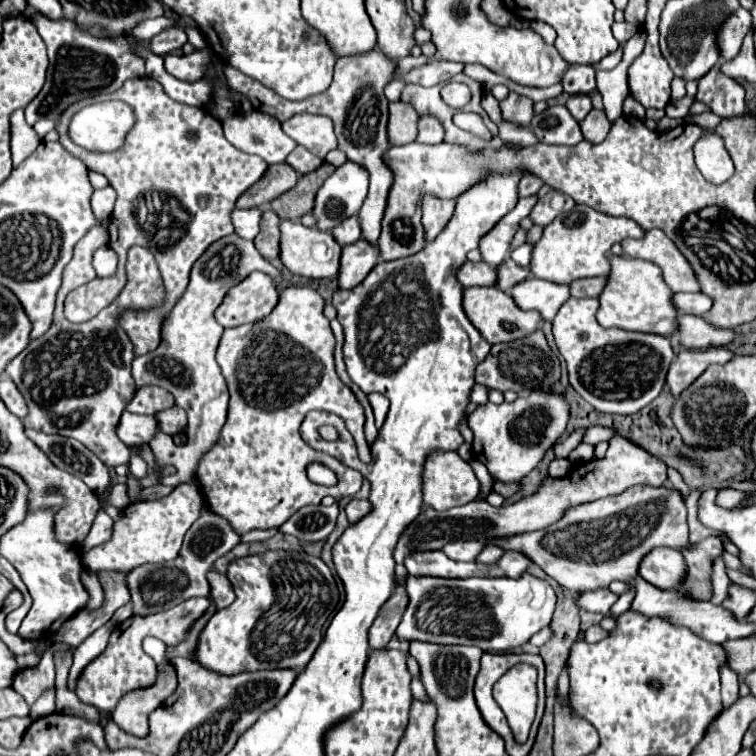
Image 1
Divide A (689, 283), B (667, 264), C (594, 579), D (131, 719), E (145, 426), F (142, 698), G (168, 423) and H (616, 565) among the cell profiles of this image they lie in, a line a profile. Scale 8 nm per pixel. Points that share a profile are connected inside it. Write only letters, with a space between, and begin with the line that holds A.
A B
C H
D F
E
G

